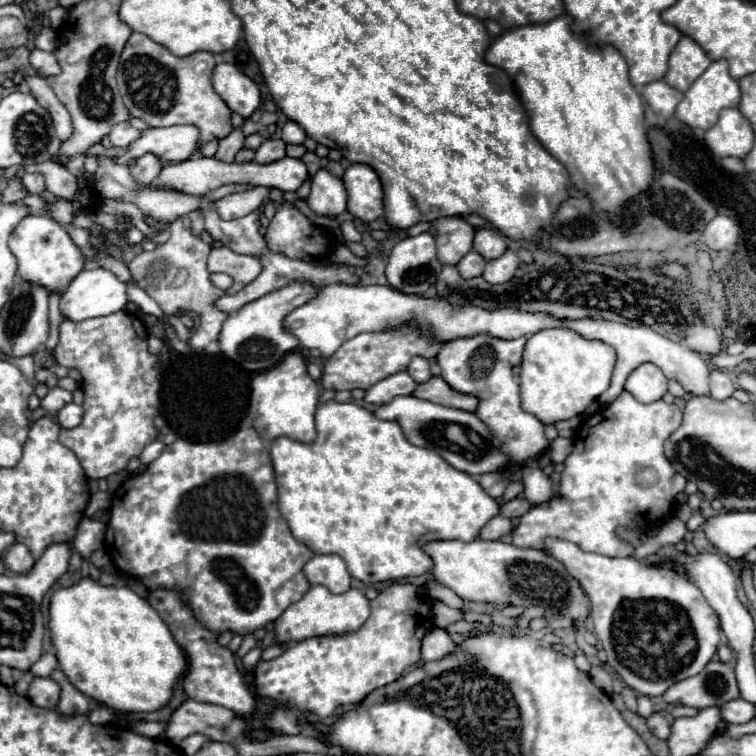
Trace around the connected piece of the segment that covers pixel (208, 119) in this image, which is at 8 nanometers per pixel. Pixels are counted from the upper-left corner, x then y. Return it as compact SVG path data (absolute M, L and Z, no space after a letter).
M131 33L117 71L117 83L121 97L131 111L131 117L143 119L151 127L171 125L197 125L199 145L211 139L223 139L233 131L229 123L229 107L211 87L211 75L215 69L215 57L207 51L199 51L187 57L175 57L167 47L151 41L143 33Z

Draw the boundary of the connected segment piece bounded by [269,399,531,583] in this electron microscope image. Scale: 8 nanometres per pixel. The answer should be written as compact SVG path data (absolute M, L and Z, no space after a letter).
M333 399L319 403L315 427L317 437L313 443L301 443L285 435L271 441L269 455L277 481L279 513L283 513L297 541L303 541L313 553L335 553L343 557L351 577L363 583L423 575L433 567L431 557L421 549L427 539L473 541L491 517L505 515L511 519L531 509L531 503L519 497L501 507L471 475L453 469L435 451L411 445L395 421L381 421L373 411L357 403L339 403Z

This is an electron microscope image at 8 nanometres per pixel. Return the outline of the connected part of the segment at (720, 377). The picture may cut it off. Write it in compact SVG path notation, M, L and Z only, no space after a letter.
M719 369L711 371L711 397L713 399L719 399L719 401L729 399L733 391L735 391L735 385L729 373L719 371Z

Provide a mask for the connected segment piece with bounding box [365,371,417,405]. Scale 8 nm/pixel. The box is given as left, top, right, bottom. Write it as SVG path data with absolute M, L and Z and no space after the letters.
M395 373L383 381L379 381L377 385L373 385L367 395L365 401L373 403L373 405L385 405L389 401L393 401L399 395L411 395L415 391L415 381L409 373Z

